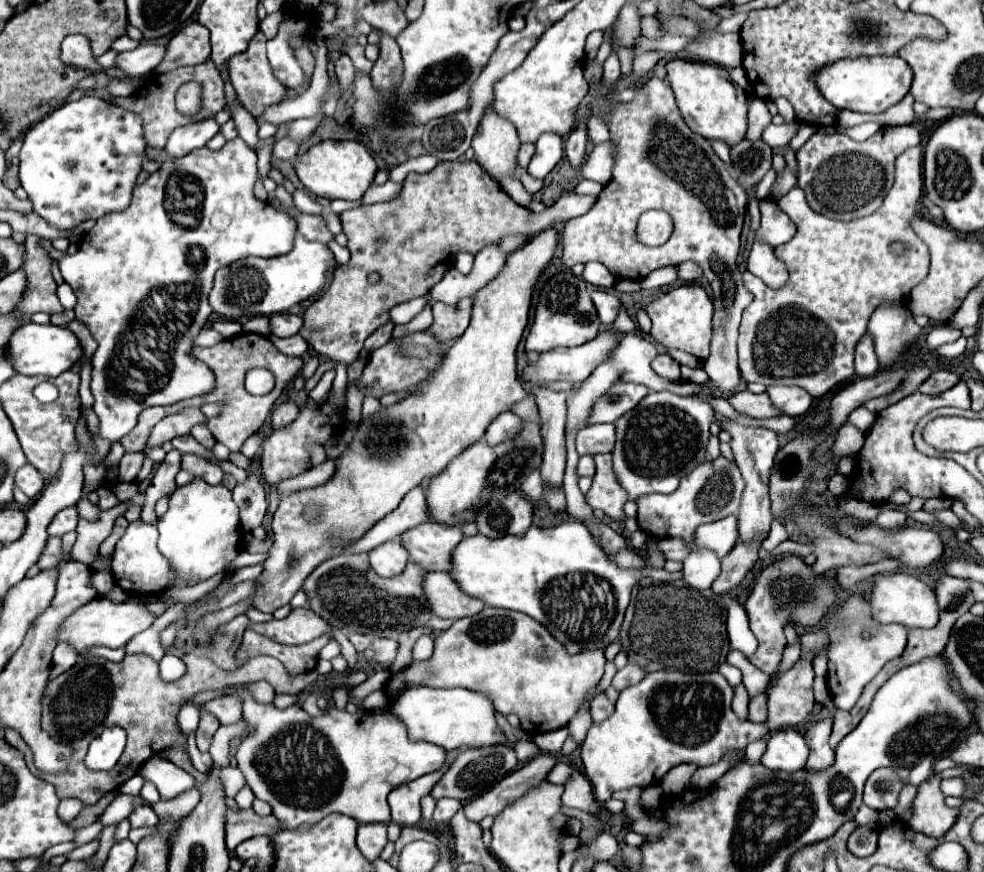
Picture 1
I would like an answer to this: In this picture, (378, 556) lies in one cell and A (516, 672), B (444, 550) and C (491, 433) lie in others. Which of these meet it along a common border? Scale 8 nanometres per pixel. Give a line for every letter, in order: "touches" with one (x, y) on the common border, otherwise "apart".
A: apart
B: touches (404, 548)
C: apart

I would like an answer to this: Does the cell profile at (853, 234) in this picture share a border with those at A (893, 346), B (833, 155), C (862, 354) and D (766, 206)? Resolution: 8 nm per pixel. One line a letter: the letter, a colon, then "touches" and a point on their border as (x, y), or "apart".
A: touches (878, 306)
B: touches (859, 217)
C: touches (854, 354)
D: touches (791, 220)

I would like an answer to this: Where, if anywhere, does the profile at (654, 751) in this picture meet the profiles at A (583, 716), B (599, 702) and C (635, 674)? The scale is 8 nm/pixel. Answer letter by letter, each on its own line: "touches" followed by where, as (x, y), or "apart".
A: touches (586, 734)
B: touches (605, 718)
C: touches (633, 684)

